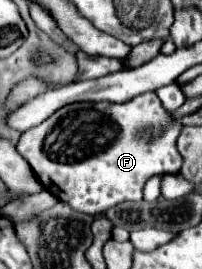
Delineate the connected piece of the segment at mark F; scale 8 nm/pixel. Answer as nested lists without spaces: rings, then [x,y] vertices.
[[[156,93],[138,95],[128,103],[72,103],[70,107],[58,109],[44,123],[22,133],[16,149],[30,163],[32,171],[44,185],[44,189],[58,189],[56,195],[62,195],[66,203],[86,215],[102,215],[108,209],[124,201],[143,199],[146,181],[162,174],[176,174],[182,167],[182,157],[176,149],[176,139],[182,131],[182,125],[162,107]]]

